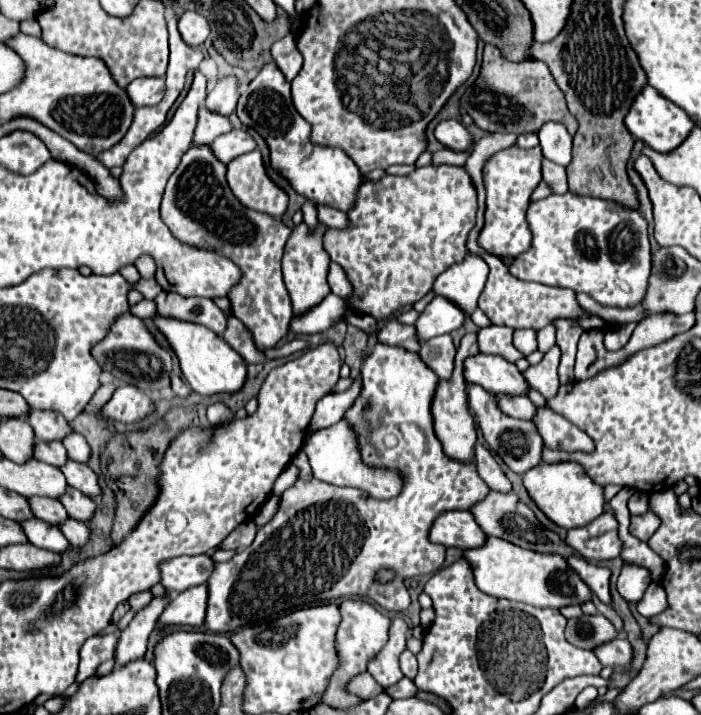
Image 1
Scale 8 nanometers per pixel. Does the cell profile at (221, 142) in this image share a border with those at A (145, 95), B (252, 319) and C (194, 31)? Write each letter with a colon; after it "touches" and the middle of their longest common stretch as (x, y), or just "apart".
A: apart
B: touches (216, 157)
C: apart

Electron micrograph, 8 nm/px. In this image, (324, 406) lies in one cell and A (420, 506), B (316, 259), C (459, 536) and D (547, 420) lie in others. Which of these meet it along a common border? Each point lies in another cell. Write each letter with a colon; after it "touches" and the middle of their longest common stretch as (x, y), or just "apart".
A: touches (356, 398)
B: apart
C: apart
D: apart

